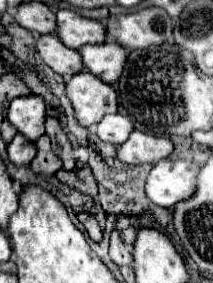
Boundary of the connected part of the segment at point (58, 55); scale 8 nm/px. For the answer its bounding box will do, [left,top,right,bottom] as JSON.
[36,34,82,76]

